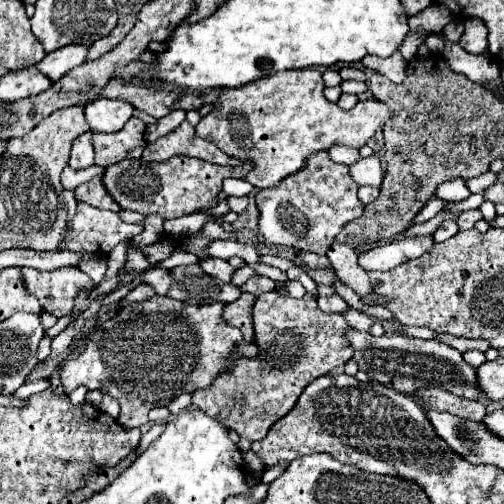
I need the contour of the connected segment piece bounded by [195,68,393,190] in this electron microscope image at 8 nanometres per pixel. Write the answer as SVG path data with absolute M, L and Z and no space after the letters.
M315 68L279 72L237 90L223 88L213 110L201 118L195 132L233 158L255 160L255 168L245 180L259 190L275 188L283 178L305 168L311 154L327 152L333 144L359 150L393 118L389 108L375 98L345 112L325 100L323 88L321 72Z

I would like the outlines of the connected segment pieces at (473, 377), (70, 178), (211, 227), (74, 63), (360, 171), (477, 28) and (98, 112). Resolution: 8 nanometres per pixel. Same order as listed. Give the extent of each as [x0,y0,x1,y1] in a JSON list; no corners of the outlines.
[[345,330,487,402],[61,166,105,190],[201,222,237,240],[35,44,87,82],[351,156,383,186],[461,20,487,54],[85,98,133,132]]

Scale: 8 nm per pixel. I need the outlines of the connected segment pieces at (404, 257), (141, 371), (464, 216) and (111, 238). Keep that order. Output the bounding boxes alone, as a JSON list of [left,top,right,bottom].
[[359,236,433,272],[61,296,243,428],[457,208,483,230],[57,202,143,256]]

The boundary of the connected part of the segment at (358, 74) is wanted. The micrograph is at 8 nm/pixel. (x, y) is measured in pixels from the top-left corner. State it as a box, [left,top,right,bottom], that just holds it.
[339,66,367,82]

